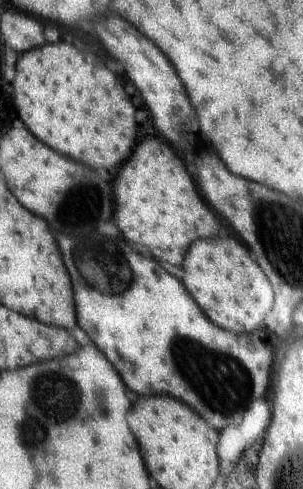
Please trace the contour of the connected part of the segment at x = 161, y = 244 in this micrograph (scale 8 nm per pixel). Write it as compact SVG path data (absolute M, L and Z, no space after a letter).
M146 138L134 148L116 178L114 224L128 242L146 246L159 263L182 267L188 246L200 238L214 238L220 222L204 204L184 164L174 156L170 146L156 138Z

